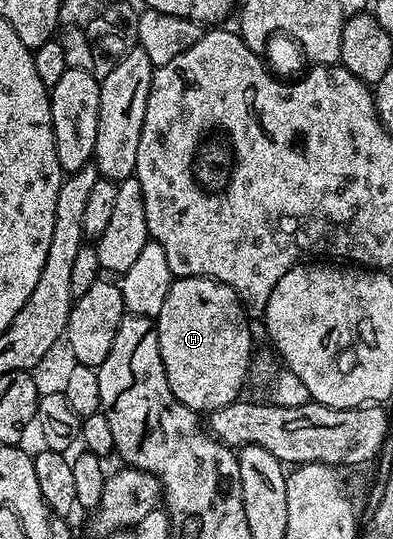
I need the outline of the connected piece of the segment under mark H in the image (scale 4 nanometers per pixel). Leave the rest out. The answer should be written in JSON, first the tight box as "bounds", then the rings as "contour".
{"bounds":[155,276,253,414],"contour":[[[183,276],[174,279],[172,286],[167,290],[167,299],[163,301],[163,310],[159,310],[155,323],[159,338],[159,354],[163,358],[163,370],[167,374],[167,386],[171,386],[171,394],[175,394],[175,398],[179,398],[179,402],[183,402],[183,406],[187,406],[198,414],[208,414],[228,404],[234,404],[239,399],[242,395],[241,387],[245,384],[245,375],[249,372],[249,359],[253,356],[253,332],[249,329],[250,317],[247,315],[241,299],[235,294],[235,290],[231,290],[231,286],[218,280],[211,280],[207,276]]]}

